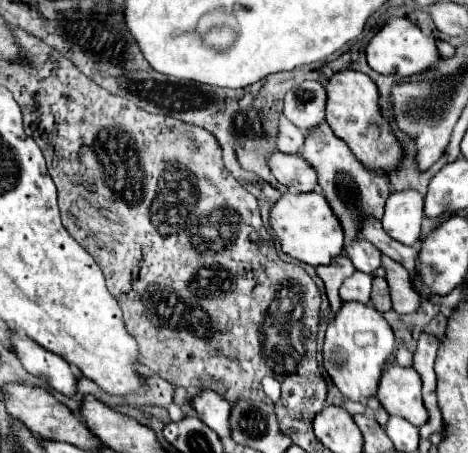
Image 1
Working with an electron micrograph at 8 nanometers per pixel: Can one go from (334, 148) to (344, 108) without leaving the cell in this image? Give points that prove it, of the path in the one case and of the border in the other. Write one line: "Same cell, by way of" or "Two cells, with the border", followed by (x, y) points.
Two cells, with the border (326, 122), (332, 128), (332, 131), (346, 142), (354, 157), (366, 169), (386, 174), (387, 176)

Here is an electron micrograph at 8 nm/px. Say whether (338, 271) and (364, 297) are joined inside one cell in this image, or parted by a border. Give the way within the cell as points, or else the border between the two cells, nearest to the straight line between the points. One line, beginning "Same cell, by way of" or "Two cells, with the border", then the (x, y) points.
Two cells, with the border (345, 302), (340, 297), (340, 287), (357, 270)

